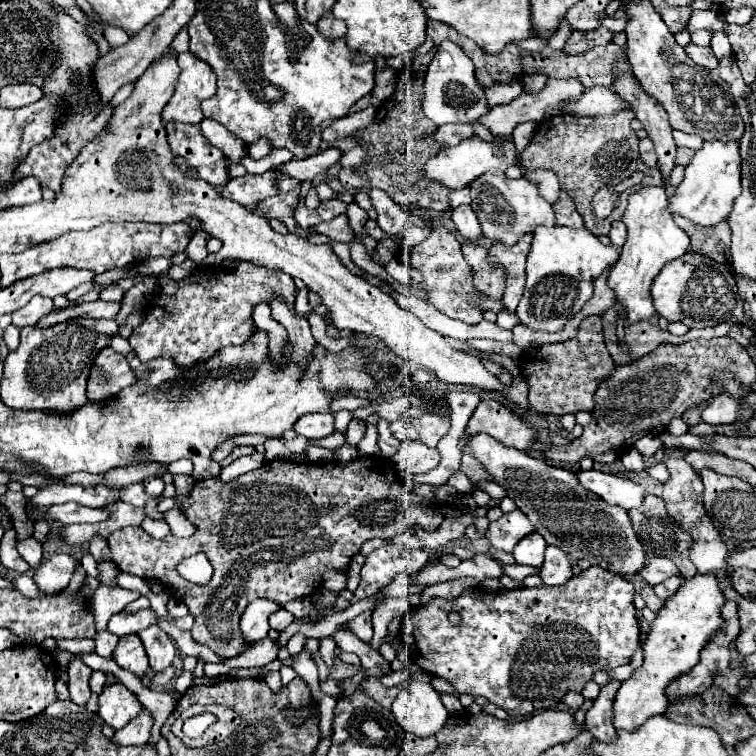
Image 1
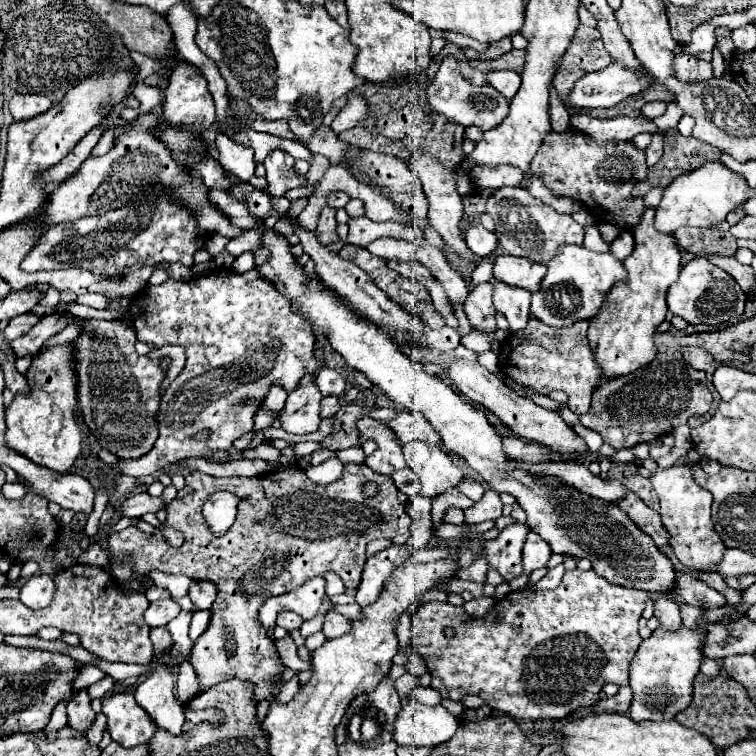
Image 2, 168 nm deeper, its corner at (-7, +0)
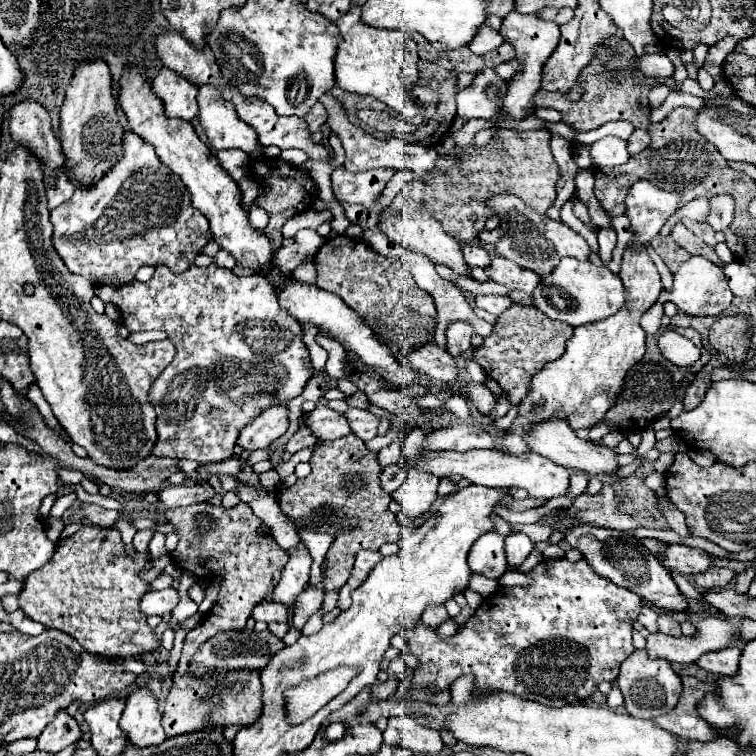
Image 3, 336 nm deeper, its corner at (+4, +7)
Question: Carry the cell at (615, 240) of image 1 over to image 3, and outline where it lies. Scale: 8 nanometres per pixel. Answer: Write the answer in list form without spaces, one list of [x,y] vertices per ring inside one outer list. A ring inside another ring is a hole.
[[[599,230],[599,258],[603,264],[611,262],[611,252],[617,244],[617,234],[615,230]]]

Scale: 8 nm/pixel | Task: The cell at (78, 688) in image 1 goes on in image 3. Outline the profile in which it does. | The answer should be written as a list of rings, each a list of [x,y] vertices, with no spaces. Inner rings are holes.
[[[63,710],[55,716],[55,720],[37,738],[37,750],[57,754],[63,748],[67,748],[69,744],[75,744],[79,738],[81,738],[81,730],[79,730],[75,718],[67,716],[67,712]]]

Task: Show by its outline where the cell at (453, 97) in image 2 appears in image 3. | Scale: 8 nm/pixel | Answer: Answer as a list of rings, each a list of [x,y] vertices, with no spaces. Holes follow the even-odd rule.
[[[491,68],[481,70],[471,85],[457,94],[457,114],[465,120],[469,118],[493,118],[499,108],[501,100],[505,98],[505,92],[509,88],[509,82],[501,80],[497,72]]]

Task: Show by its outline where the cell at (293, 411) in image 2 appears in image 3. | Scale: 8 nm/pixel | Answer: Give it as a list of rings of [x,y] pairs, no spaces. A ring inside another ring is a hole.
[[[271,406],[263,414],[259,414],[251,424],[241,428],[237,444],[245,452],[269,448],[273,440],[281,438],[287,432],[287,426],[287,406]]]

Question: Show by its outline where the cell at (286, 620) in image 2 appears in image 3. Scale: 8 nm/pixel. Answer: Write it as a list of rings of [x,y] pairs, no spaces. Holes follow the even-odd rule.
[[[261,602],[259,606],[253,608],[253,618],[261,620],[261,622],[285,622],[287,614],[291,614],[293,608],[285,606],[285,604],[277,604],[277,602]]]

